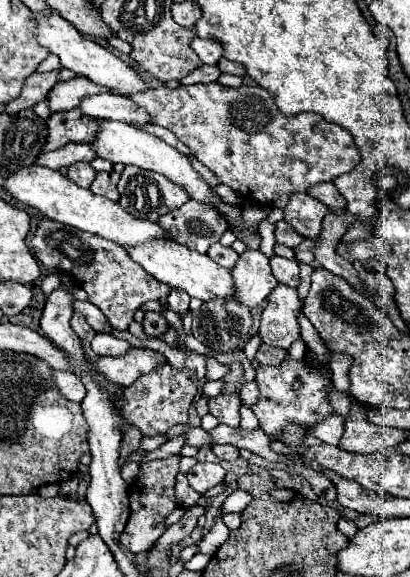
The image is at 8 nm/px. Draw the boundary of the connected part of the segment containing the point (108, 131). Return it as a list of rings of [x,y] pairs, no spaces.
[[[98,121],[98,127],[100,127],[100,129],[98,129],[98,133],[96,133],[94,141],[92,141],[92,147],[96,149],[98,157],[108,159],[108,161],[112,161],[112,163],[136,165],[136,167],[140,167],[140,169],[150,169],[150,171],[162,173],[162,175],[166,175],[170,181],[182,185],[182,187],[190,193],[192,199],[214,205],[214,207],[220,211],[220,215],[224,215],[224,217],[228,219],[228,223],[230,223],[232,227],[238,227],[238,225],[240,225],[240,209],[236,209],[236,207],[226,205],[224,201],[220,201],[220,199],[212,193],[212,187],[210,187],[208,183],[204,183],[204,181],[198,177],[198,173],[192,169],[192,165],[190,165],[190,161],[188,161],[186,155],[178,153],[174,147],[170,147],[170,145],[164,143],[162,139],[158,139],[158,137],[154,137],[154,135],[142,131],[142,129],[136,129],[136,127],[132,127],[132,125],[126,125],[126,123],[122,123],[122,121]]]

